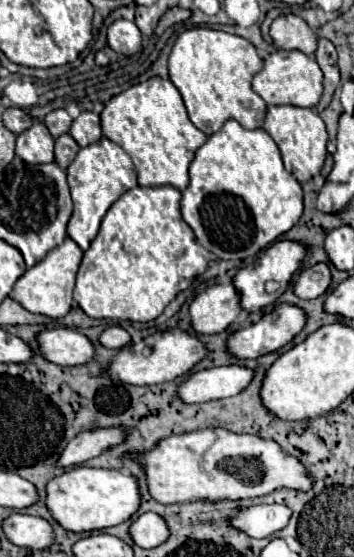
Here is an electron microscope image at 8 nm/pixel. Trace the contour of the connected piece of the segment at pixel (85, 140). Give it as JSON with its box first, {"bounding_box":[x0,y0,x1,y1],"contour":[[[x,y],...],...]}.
{"bounding_box":[70,111,102,147],"contour":[[[82,111],[72,127],[70,127],[70,135],[74,137],[74,141],[80,145],[80,147],[86,147],[90,143],[96,143],[100,137],[102,137],[102,131],[100,131],[100,117],[92,111]]]}

